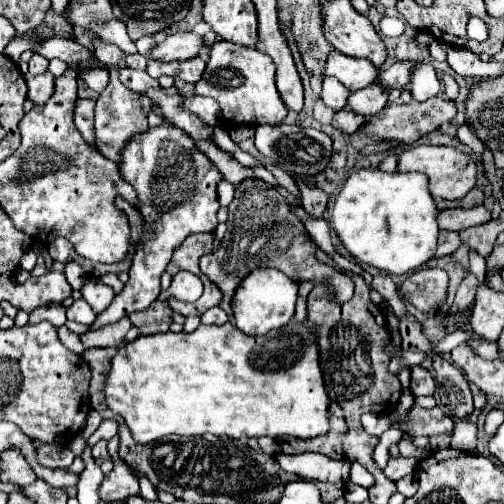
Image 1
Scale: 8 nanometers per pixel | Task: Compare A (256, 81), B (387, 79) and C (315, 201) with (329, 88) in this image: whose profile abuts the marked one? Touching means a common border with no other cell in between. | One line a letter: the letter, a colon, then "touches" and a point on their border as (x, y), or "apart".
A: apart
B: apart
C: apart

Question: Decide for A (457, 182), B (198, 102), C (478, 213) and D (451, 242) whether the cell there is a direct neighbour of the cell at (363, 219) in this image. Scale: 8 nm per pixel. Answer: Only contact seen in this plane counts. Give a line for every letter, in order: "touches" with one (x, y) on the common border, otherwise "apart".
A: touches (424, 175)
B: apart
C: touches (436, 220)
D: touches (436, 243)

